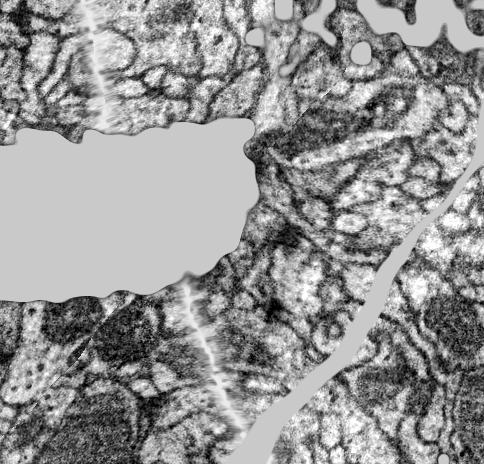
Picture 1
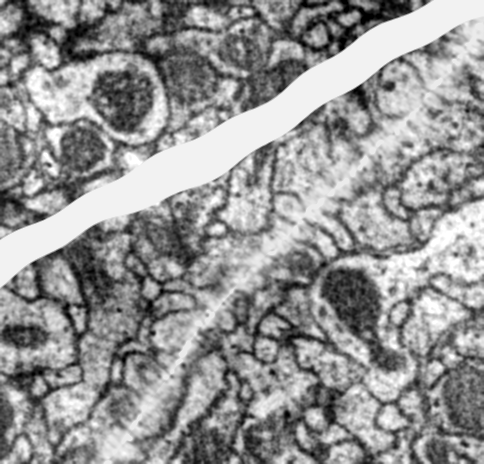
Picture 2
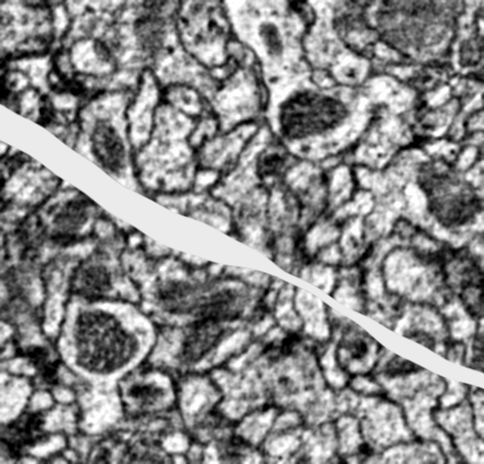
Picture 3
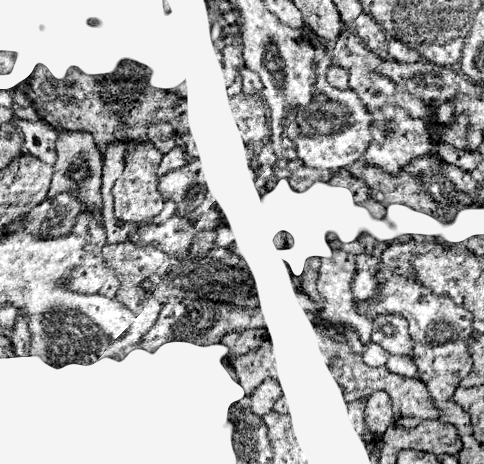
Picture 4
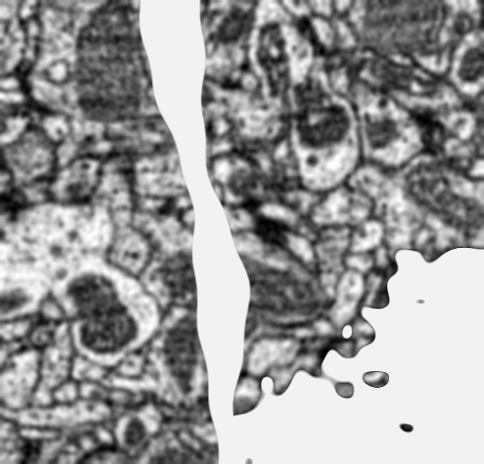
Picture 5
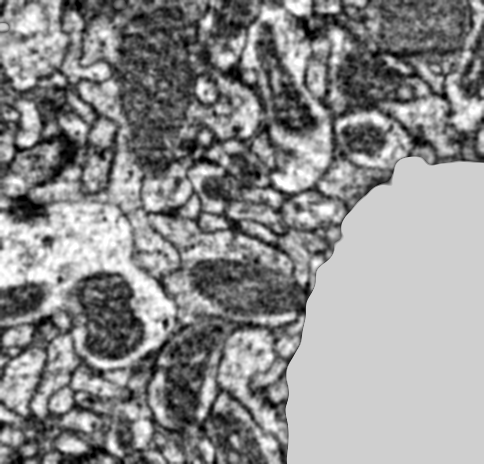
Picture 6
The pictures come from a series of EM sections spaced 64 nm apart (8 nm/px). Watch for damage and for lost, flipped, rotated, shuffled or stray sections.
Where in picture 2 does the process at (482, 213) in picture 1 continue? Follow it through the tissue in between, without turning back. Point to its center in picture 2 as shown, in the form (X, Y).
(339, 459)

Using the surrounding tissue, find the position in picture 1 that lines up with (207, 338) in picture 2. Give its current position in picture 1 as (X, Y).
(326, 270)

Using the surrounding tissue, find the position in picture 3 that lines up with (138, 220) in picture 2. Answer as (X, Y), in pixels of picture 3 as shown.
(194, 355)

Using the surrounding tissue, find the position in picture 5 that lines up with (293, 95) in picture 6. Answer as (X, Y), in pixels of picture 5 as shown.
(319, 93)

